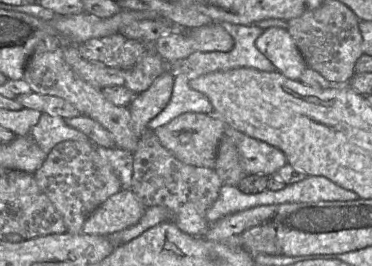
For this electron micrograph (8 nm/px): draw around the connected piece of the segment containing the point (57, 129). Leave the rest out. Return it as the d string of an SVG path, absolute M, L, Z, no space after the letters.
M47 113L41 114L39 122L31 128L30 136L46 154L63 141L90 141L84 133L67 125L63 118Z

